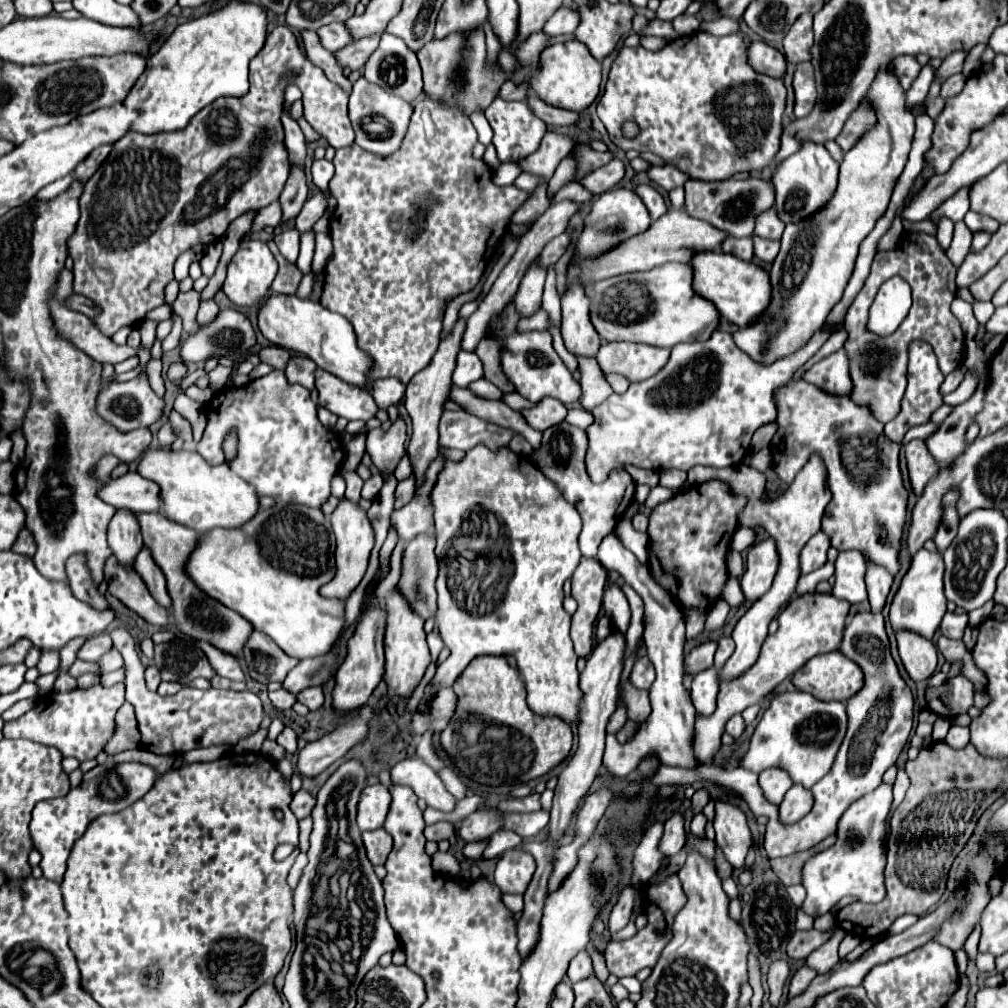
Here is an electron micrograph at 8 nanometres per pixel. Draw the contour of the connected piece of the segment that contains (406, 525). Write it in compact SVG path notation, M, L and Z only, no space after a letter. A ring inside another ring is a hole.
M438 452L438 456L430 462L424 482L416 490L416 496L400 510L394 510L392 514L392 526L398 530L398 536L404 540L414 538L418 532L428 532L434 528L434 518L432 518L432 502L430 502L430 492L436 484L438 474L442 472L446 462L446 456Z

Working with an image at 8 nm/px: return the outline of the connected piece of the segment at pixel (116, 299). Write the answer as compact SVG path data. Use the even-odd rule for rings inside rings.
M278 26L270 32L268 36L268 42L266 42L266 48L250 62L250 90L248 94L240 96L240 98L218 98L212 102L212 106L206 106L202 108L190 122L186 128L182 130L174 130L174 132L158 132L158 134L140 134L140 132L130 132L126 134L122 140L118 140L114 144L114 150L110 152L110 156L102 162L102 166L96 170L96 174L86 182L84 186L84 194L82 194L82 200L80 200L80 210L82 210L82 220L80 224L76 226L74 234L68 238L68 254L70 258L74 258L74 292L76 294L82 294L86 298L90 298L94 304L98 304L102 308L100 316L94 318L96 326L106 334L106 336L114 336L116 330L120 330L122 326L138 326L146 312L150 312L152 308L156 306L162 306L164 304L164 288L166 284L172 280L172 268L174 268L174 262L176 258L192 248L194 244L212 244L216 240L220 240L224 236L224 232L228 230L230 222L236 220L238 216L242 216L244 212L248 210L260 210L264 206L268 206L272 200L278 200L280 198L280 192L288 180L288 174L290 174L290 162L288 162L288 154L286 154L286 146L284 146L284 128L282 128L282 122L280 122L280 114L282 114L282 108L284 108L284 90L288 84L294 84L298 86L302 92L304 92L304 104L306 104L306 120L312 124L312 128L328 140L330 146L334 148L344 148L344 146L350 146L354 144L354 130L350 126L350 118L348 118L348 96L346 92L342 92L342 88L338 88L336 84L332 84L324 72L320 68L316 68L308 58L306 54L300 50L300 44L298 44L298 38L294 36L294 32L288 28L288 26ZM234 156L248 156L250 162L256 166L256 168L228 168L228 162L234 158Z

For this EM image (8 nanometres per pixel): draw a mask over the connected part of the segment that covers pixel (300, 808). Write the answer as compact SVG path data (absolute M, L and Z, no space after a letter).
M298 790L298 792L294 792L294 796L292 796L290 808L292 808L292 812L296 814L296 818L302 820L302 818L310 816L314 804L316 804L316 798L314 798L312 794L308 794L306 790Z

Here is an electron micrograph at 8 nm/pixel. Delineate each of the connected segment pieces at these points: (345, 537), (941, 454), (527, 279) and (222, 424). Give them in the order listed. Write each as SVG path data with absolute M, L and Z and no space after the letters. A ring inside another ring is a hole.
M342 498L342 502L338 504L338 508L334 510L330 520L332 520L332 528L334 528L334 534L336 534L336 550L334 550L336 574L334 574L334 580L330 580L328 584L324 584L320 588L320 594L324 598L346 600L366 574L370 552L374 548L374 530L370 526L368 518L366 518L366 512L358 504L346 500L346 498Z
M984 368L976 394L970 400L958 404L950 412L950 416L942 422L940 430L926 440L928 450L938 460L940 468L944 468L944 464L952 464L954 458L966 450L966 428L972 422L972 416L982 408L986 384L988 384L988 368Z
M534 258L512 300L520 318L530 318L542 308L542 288L544 288L546 274L548 274L548 266L542 266L540 260Z
M272 370L268 376L262 376L262 378L258 378L258 380L252 380L246 388L230 388L228 392L216 394L216 396L208 402L208 406L206 406L208 426L206 426L206 430L204 430L202 440L198 442L198 454L202 454L202 456L208 460L208 464L222 464L222 462L226 460L224 454L222 454L222 438L226 436L226 432L228 432L232 426L236 426L236 428L238 428L238 456L236 456L236 460L230 462L230 468L232 468L234 474L238 474L242 480L246 480L248 484L252 484L252 486L256 488L258 496L270 496L270 498L282 496L284 502L296 502L296 504L320 508L320 506L330 498L330 480L332 480L332 476L334 476L334 474L338 472L338 468L340 468L340 462L342 462L342 458L344 458L344 450L340 448L340 440L338 440L336 432L326 430L326 428L320 424L320 420L318 420L318 416L316 416L316 408L318 408L318 406L316 406L316 402L312 400L312 392L310 392L308 388L304 388L304 386L300 386L300 384L288 384L286 374L284 374L282 370Z

